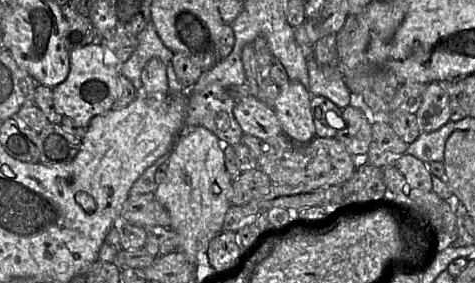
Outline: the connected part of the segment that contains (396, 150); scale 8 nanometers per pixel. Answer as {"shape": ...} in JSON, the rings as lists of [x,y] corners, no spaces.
{"shape":[[[374,123],[367,155],[352,155],[353,162],[356,168],[368,162],[383,169],[406,154],[407,147],[408,144],[395,133],[389,123]]]}

